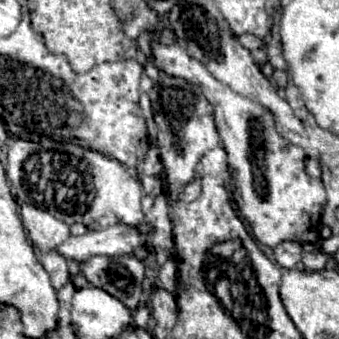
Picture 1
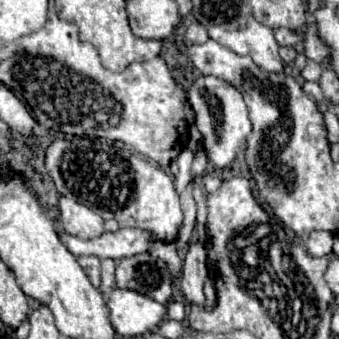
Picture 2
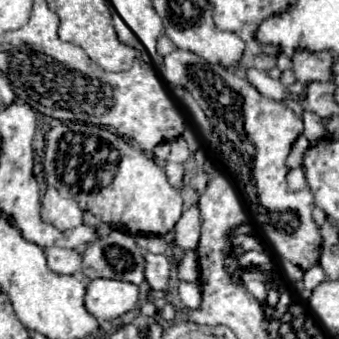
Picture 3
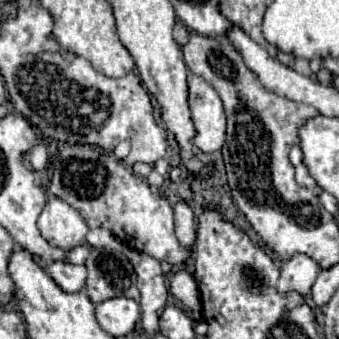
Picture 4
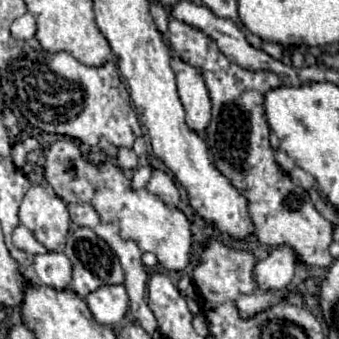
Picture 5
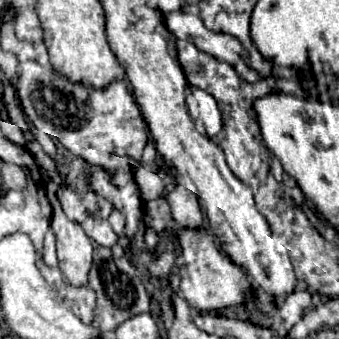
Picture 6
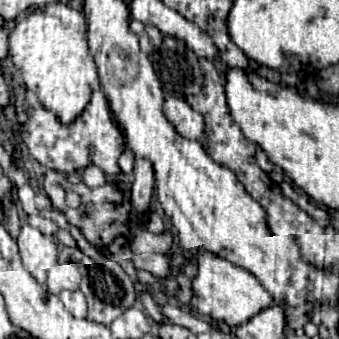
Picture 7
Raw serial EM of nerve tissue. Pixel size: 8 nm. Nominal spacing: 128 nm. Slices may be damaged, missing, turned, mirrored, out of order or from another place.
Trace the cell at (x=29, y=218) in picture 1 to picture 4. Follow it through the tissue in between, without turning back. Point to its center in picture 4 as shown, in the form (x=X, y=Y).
(x=64, y=227)

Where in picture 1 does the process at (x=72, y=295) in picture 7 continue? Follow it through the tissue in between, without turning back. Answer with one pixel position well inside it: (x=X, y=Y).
(x=57, y=264)

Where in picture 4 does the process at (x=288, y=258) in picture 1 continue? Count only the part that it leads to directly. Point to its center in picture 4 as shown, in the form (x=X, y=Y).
(x=300, y=274)

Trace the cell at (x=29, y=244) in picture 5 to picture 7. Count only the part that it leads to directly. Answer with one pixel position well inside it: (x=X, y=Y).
(x=13, y=225)

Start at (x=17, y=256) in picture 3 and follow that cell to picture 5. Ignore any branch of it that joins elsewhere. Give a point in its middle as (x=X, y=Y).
(x=70, y=336)

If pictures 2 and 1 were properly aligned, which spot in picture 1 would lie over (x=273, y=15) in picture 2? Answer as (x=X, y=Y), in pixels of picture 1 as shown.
(x=246, y=30)

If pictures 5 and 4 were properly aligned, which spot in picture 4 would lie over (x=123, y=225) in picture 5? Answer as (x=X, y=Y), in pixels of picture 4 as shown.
(x=139, y=243)

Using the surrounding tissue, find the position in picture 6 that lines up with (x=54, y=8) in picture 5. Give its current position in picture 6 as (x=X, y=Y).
(x=66, y=15)

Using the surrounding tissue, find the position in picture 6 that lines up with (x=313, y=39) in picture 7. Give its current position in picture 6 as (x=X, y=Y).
(x=336, y=50)

